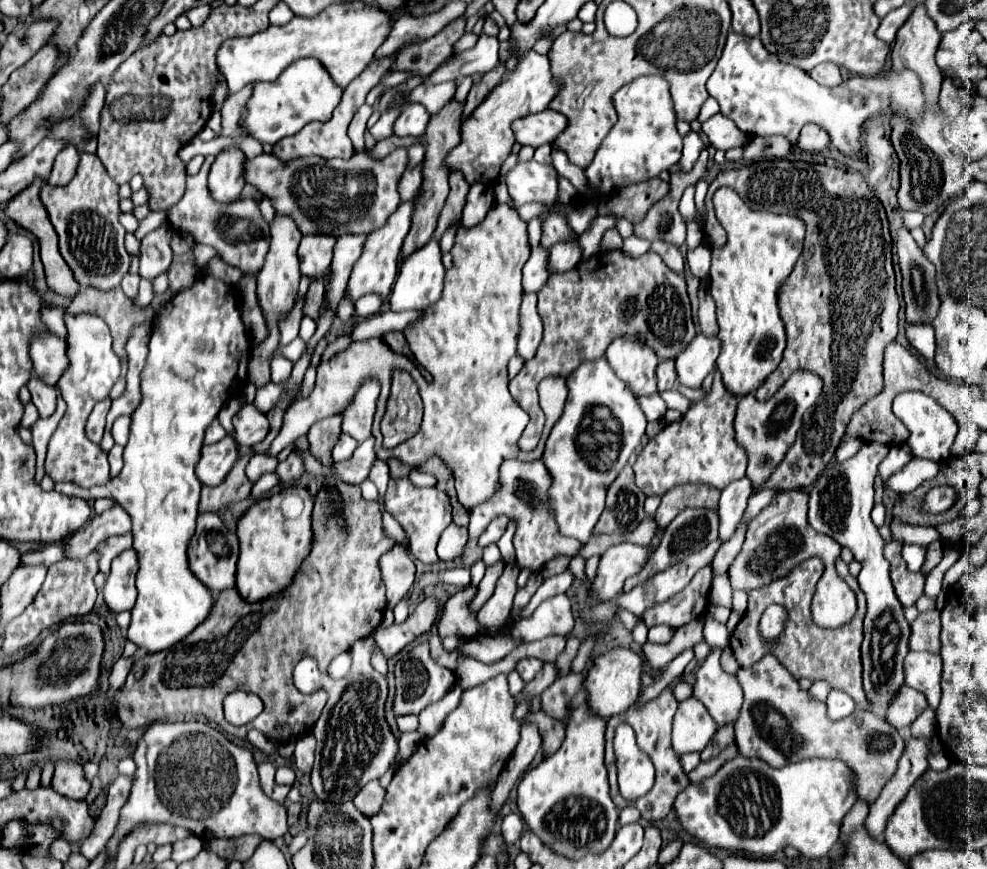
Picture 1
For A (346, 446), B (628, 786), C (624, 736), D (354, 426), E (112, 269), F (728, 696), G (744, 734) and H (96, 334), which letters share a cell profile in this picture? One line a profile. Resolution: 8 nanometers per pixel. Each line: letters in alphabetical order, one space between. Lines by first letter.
A
B C
D
E
F
G
H

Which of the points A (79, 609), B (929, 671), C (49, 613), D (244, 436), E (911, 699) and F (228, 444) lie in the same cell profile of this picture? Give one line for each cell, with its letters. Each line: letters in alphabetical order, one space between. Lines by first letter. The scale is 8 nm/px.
A C
B
D
E
F

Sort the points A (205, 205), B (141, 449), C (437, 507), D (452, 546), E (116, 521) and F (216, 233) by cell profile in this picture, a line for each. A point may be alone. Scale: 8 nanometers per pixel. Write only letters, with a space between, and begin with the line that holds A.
A F
B
C
D
E

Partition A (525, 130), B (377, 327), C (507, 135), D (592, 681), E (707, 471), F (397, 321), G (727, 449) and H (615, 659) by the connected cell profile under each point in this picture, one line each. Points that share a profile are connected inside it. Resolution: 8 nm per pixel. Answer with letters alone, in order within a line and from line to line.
A
B F
C
D H
E G

